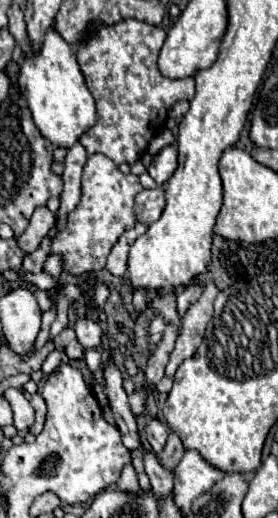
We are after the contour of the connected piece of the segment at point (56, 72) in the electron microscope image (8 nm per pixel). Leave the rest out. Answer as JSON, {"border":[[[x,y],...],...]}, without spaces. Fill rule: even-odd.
{"border":[[[56,24],[48,28],[38,50],[28,48],[24,52],[18,86],[28,100],[28,108],[38,130],[54,146],[70,148],[82,136],[82,132],[86,132],[96,122],[94,98],[86,88],[84,74],[78,66],[72,46],[56,32]]]}

